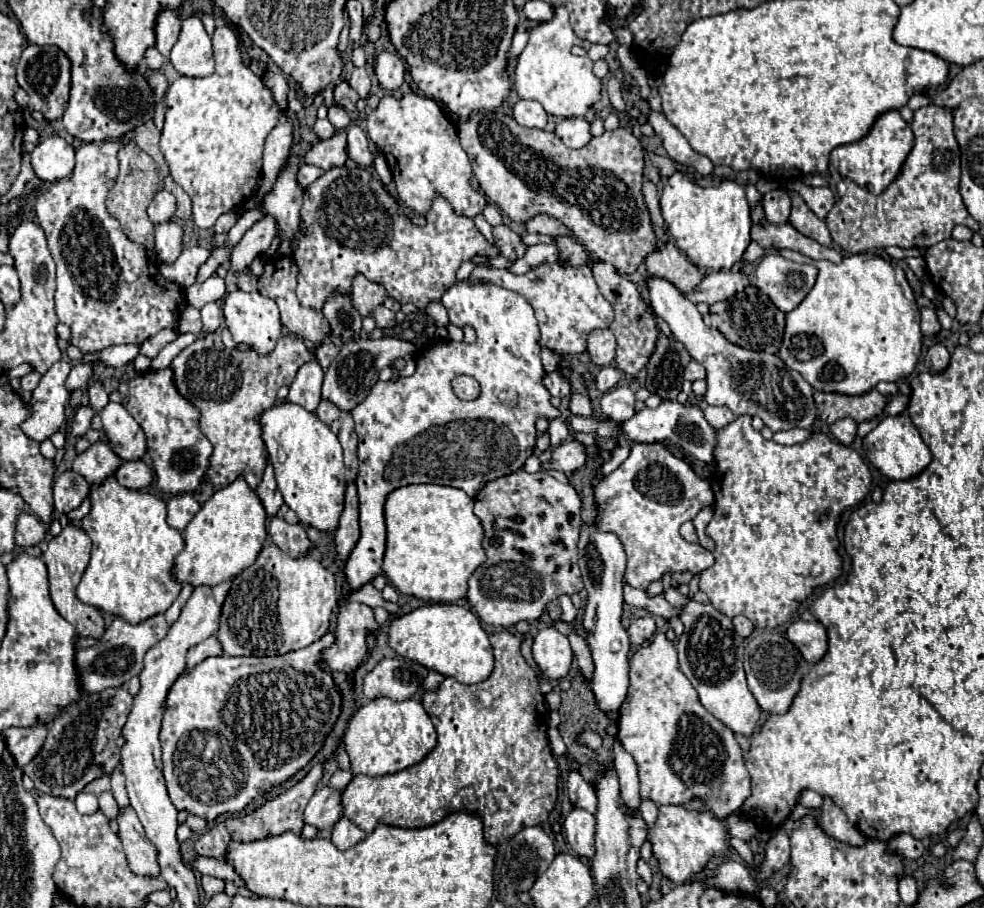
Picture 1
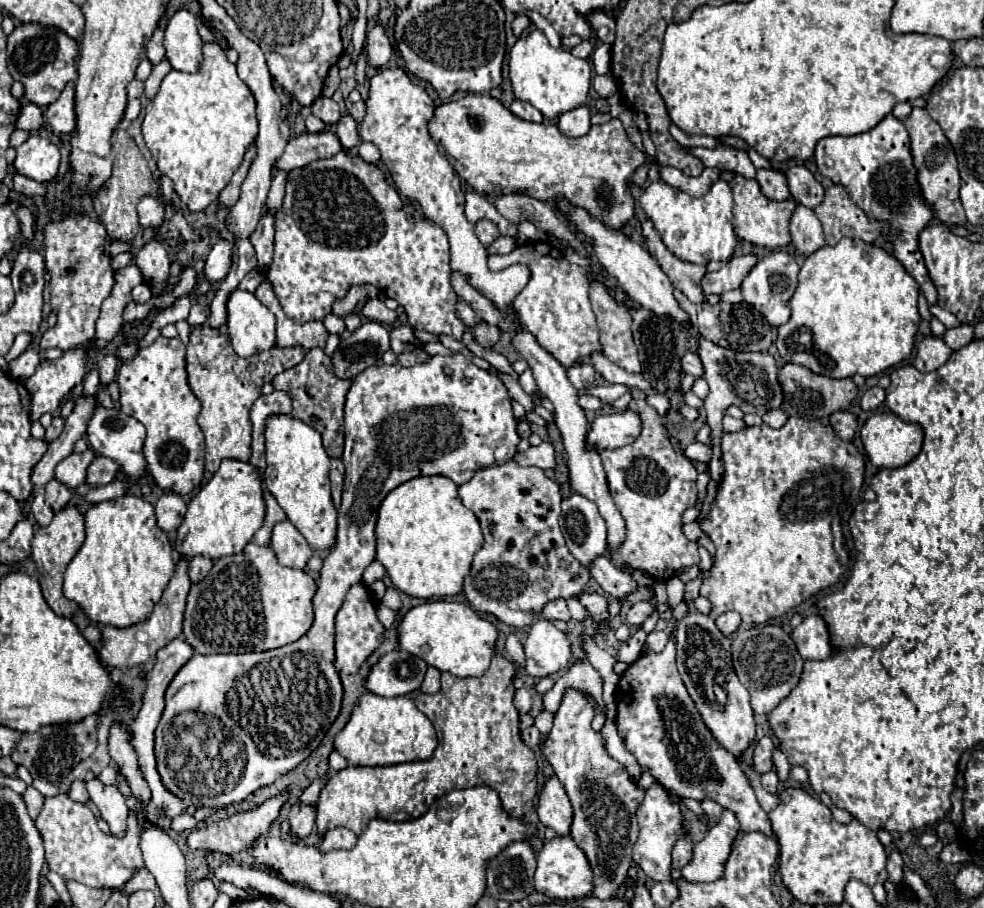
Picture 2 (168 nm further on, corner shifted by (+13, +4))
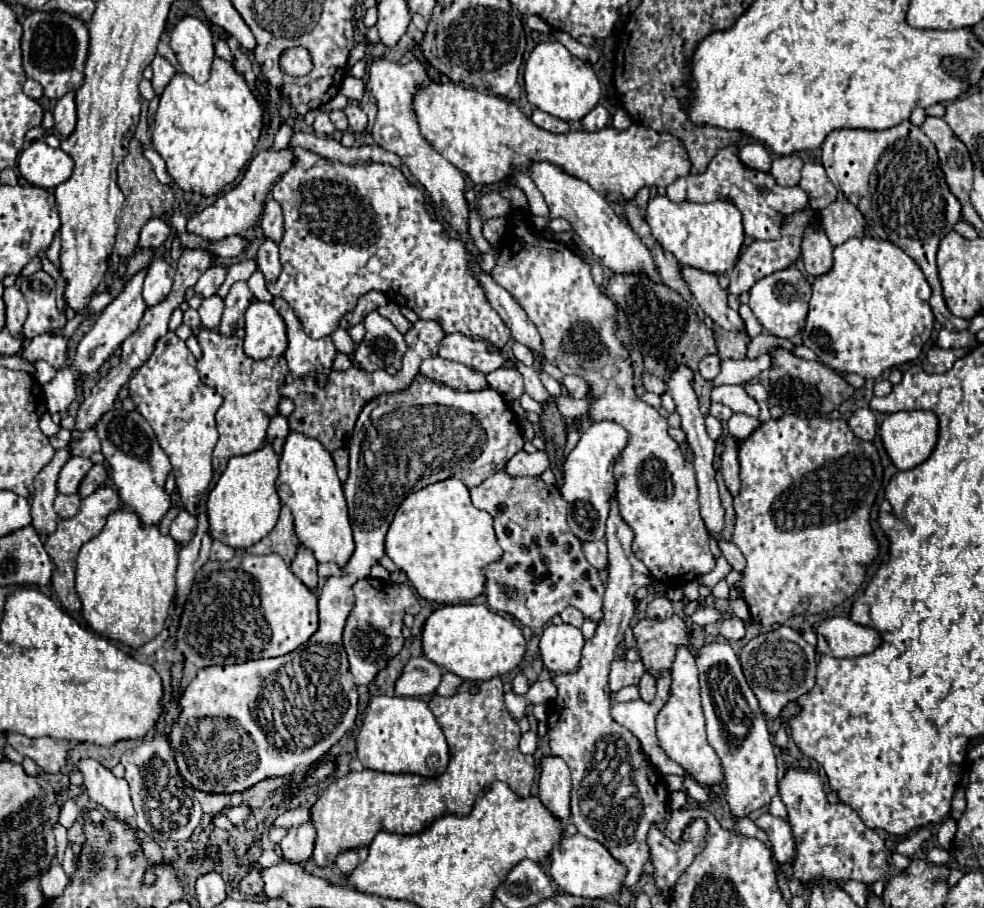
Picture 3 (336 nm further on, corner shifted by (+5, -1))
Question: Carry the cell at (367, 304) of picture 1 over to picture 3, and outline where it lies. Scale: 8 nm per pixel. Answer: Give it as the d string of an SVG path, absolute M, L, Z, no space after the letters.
M368 292L368 294L364 294L362 298L358 298L356 308L344 314L344 318L340 320L340 328L350 330L352 326L356 326L358 322L362 322L370 312L374 312L380 306L384 306L386 302L388 300L386 300L386 296L382 292Z

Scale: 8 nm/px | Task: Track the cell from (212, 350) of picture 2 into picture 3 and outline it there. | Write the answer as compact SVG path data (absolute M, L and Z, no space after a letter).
M202 328L198 332L198 344L202 348L202 358L198 360L198 374L202 382L214 388L222 398L222 406L216 412L216 428L220 440L212 454L212 466L216 472L224 472L232 456L242 456L256 452L264 446L268 418L278 412L280 392L278 386L288 374L284 356L252 360L242 352L242 340L236 336L218 334L218 330Z

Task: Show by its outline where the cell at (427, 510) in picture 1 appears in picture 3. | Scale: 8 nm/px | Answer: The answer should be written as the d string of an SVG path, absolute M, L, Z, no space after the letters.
M448 478L448 480L430 484L406 496L406 500L400 504L390 524L390 530L386 534L386 554L408 576L418 596L422 596L428 602L456 604L456 602L472 600L484 590L482 568L498 560L502 556L502 548L496 542L496 534L492 528L492 516L472 506L468 488L458 478Z

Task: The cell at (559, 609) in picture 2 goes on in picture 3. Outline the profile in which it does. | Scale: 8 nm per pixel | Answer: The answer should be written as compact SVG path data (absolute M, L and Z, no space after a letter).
M568 606L566 610L562 610L562 612L560 612L560 618L562 618L562 622L572 624L572 626L576 626L576 628L580 628L582 622L584 622L584 616L582 616L574 606Z

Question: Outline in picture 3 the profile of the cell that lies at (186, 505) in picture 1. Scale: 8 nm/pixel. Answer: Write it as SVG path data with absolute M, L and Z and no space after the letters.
M182 508L182 510L178 512L178 516L176 516L176 518L172 520L172 524L170 524L170 536L172 536L174 540L182 542L182 544L188 544L188 542L192 540L192 536L194 536L196 524L198 524L196 516L190 514L186 508Z

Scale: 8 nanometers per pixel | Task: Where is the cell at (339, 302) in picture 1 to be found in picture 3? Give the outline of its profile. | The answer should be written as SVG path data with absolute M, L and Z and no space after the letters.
M338 328L338 330L332 334L332 340L334 340L334 346L336 346L338 352L352 354L352 350L354 350L354 342L352 342L350 334L348 334L344 328Z

